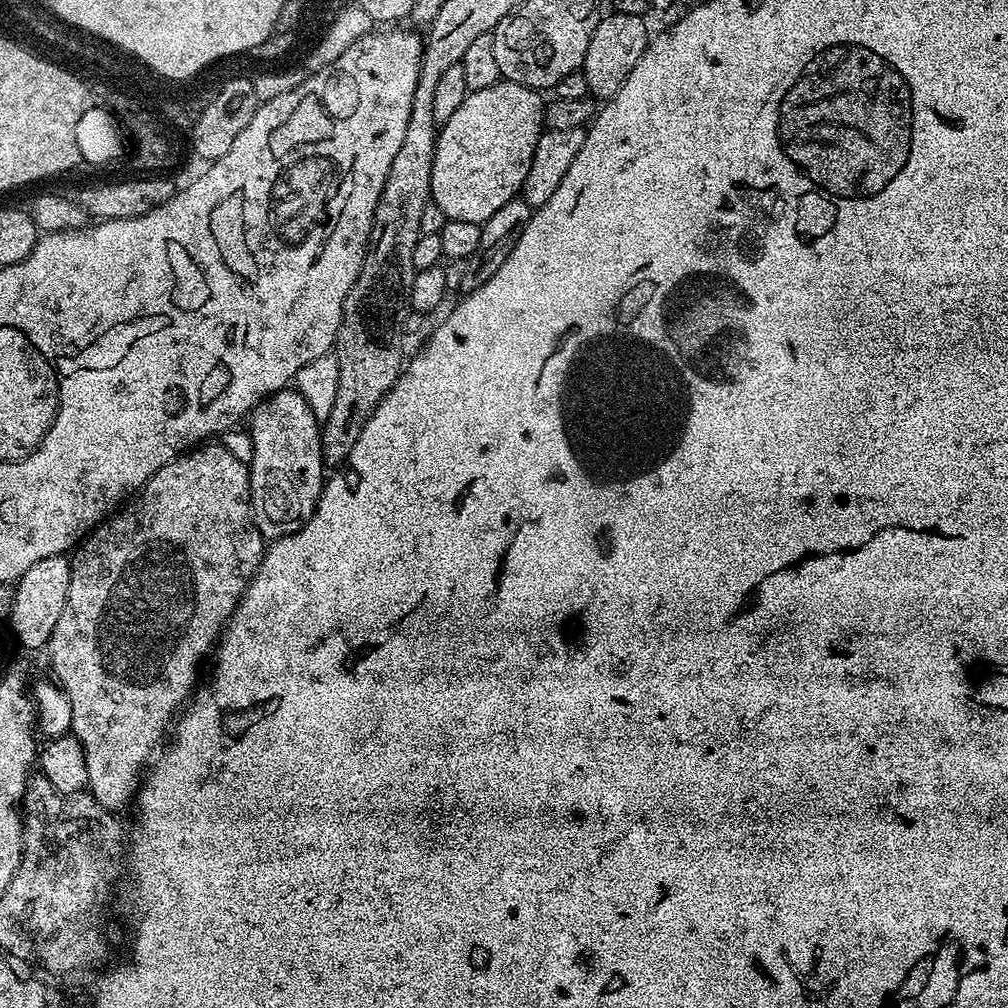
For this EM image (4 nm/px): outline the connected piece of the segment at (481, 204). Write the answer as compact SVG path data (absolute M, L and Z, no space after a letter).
M501 79L499 84L486 86L486 90L469 92L462 106L458 106L454 115L439 129L430 174L430 200L442 209L442 214L446 214L448 220L482 225L486 218L490 218L490 214L502 210L506 202L521 195L526 173L530 170L530 162L534 158L534 146L538 146L540 133L546 128L545 101L540 100L540 96L541 93L535 88Z

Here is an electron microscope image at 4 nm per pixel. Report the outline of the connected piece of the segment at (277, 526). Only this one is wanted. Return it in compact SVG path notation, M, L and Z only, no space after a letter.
M292 386L256 405L251 420L252 460L248 477L252 521L265 541L271 542L303 528L318 506L326 479L322 424L306 398Z

